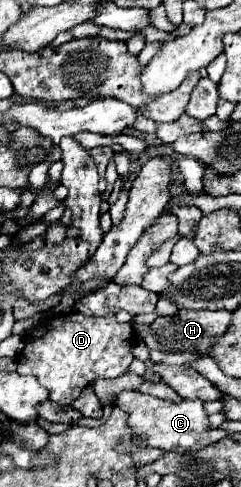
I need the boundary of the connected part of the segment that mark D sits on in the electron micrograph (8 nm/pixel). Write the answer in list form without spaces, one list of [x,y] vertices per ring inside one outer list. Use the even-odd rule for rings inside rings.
[[[71,312],[39,324],[31,332],[23,352],[17,358],[17,372],[33,374],[39,384],[49,390],[49,400],[61,406],[71,406],[71,402],[77,400],[77,396],[89,382],[97,378],[117,378],[127,372],[133,360],[131,344],[131,324],[121,324],[113,314],[83,316],[79,312]]]

